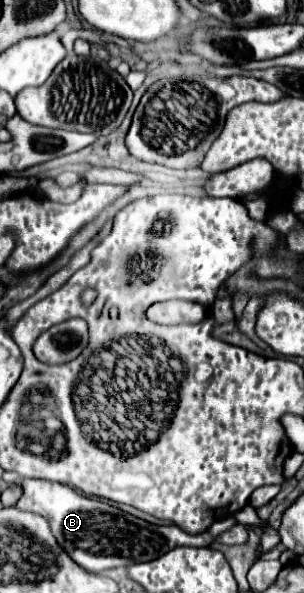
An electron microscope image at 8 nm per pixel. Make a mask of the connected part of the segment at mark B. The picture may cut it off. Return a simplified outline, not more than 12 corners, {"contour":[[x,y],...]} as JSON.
{"contour":[[20,479],[20,511],[42,515],[84,571],[208,547],[233,516],[190,535],[76,489]]}

